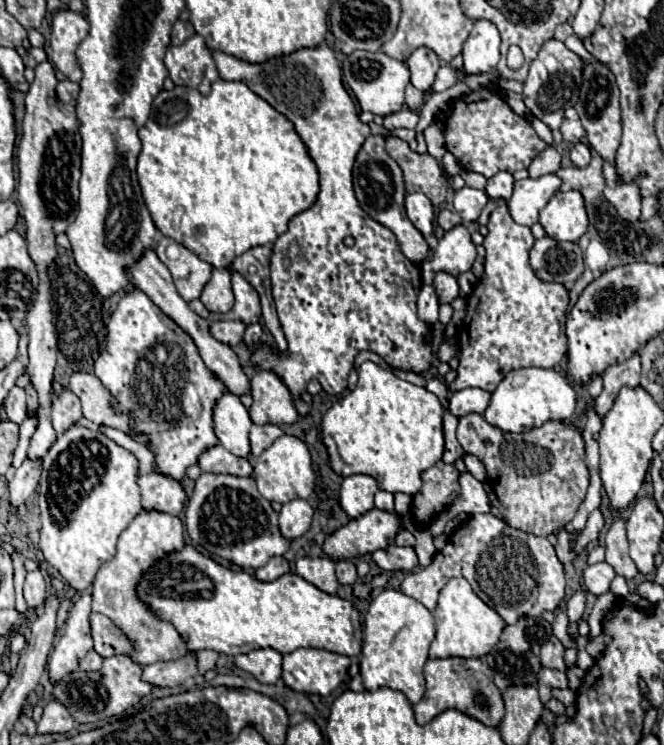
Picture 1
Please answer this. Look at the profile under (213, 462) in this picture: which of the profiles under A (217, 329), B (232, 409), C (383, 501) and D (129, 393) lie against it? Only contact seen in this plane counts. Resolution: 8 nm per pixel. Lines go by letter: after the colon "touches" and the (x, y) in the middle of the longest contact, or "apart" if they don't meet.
A: apart
B: touches (232, 452)
C: apart
D: touches (206, 450)

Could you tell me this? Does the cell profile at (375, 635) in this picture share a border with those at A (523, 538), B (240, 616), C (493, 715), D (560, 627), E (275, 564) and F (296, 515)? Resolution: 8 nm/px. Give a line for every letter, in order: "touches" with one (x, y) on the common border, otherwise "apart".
A: touches (413, 598)
B: touches (362, 640)
C: touches (425, 682)
D: apart
E: apart
F: apart

